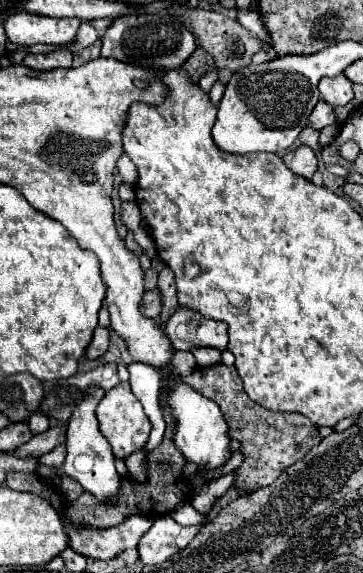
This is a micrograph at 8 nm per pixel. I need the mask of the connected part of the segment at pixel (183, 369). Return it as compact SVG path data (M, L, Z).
M175 352L173 356L171 356L171 362L169 362L171 366L169 368L175 368L175 372L179 374L179 376L187 376L187 374L191 374L193 372L193 368L195 368L195 358L193 358L193 354L191 352Z

